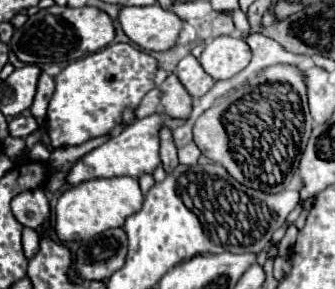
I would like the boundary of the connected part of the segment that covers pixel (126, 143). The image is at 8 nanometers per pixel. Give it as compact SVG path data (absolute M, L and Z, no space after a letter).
M152 114L148 118L136 120L134 124L130 124L122 134L110 138L108 142L104 142L102 146L94 148L92 152L88 152L86 156L82 156L80 160L76 160L68 174L66 174L66 184L68 186L76 186L84 180L92 180L92 178L114 178L114 176L134 176L138 178L144 172L154 172L154 168L160 164L160 156L158 156L158 128L162 124L168 124L170 128L176 128L180 124L184 124L184 120L172 120L164 114Z

